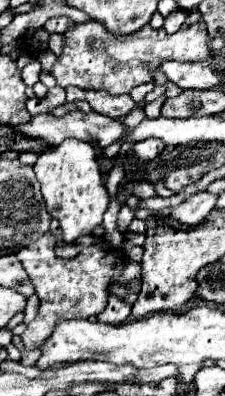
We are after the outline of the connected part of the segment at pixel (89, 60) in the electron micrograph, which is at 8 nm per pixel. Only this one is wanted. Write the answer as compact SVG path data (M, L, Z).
M87 19L85 23L75 23L65 35L65 47L61 57L57 57L51 67L51 75L57 79L59 87L75 85L85 90L103 90L111 95L129 93L133 87L141 83L149 83L153 79L153 71L161 67L163 61L205 61L209 59L207 49L207 29L203 21L193 25L183 25L177 33L169 35L165 29L151 29L145 25L135 35L113 35L105 31L105 27Z

